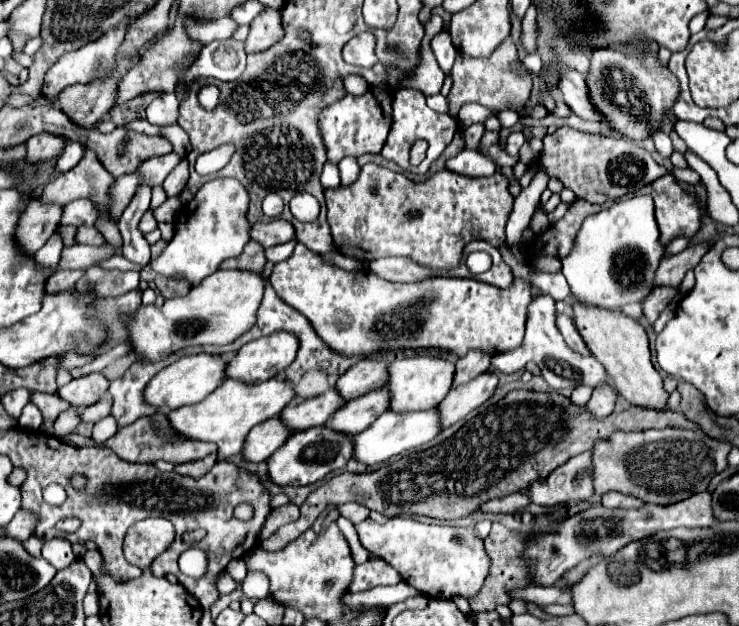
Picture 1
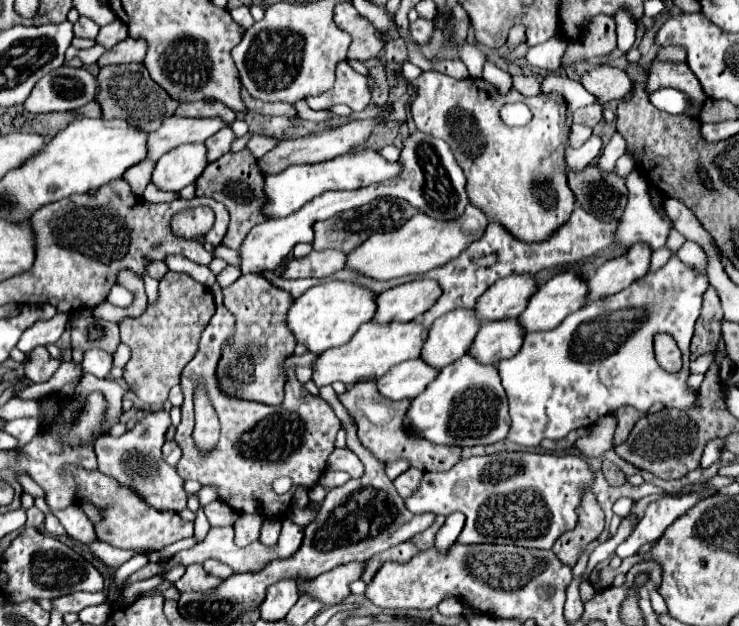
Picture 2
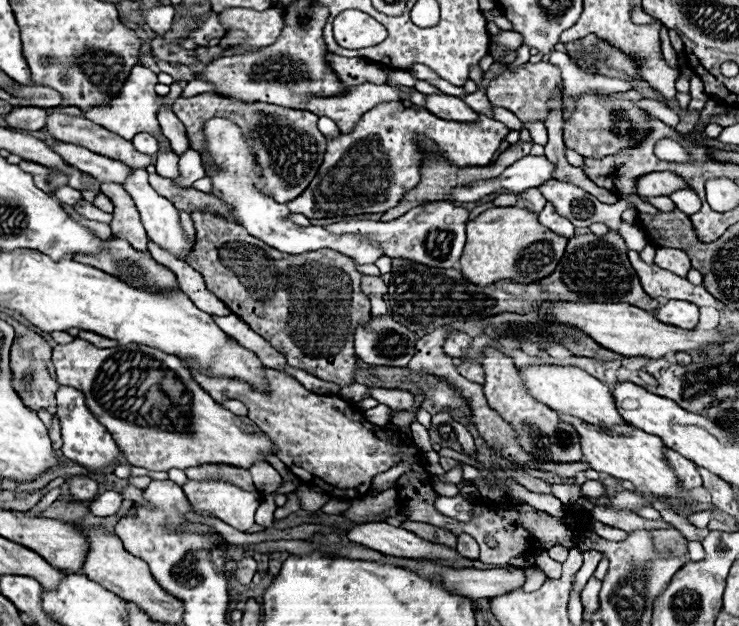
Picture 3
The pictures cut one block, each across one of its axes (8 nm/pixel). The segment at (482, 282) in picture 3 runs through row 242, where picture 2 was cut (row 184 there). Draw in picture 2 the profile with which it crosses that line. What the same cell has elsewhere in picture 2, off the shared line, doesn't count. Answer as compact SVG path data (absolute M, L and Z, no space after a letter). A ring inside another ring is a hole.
M422 72L412 82L412 88L416 88L416 96L410 104L410 112L418 130L430 136L438 136L450 144L458 166L464 170L466 194L472 204L476 204L482 212L490 214L492 220L500 222L504 228L508 228L516 238L524 242L546 240L550 232L564 224L564 220L570 216L574 208L574 196L566 184L564 172L564 148L568 142L570 126L566 124L568 104L560 94L550 92L538 96L522 96L514 88L506 94L500 94L492 84L488 84L482 78L456 80L440 72ZM506 102L528 102L532 110L532 120L522 128L506 126L498 116L502 104Z

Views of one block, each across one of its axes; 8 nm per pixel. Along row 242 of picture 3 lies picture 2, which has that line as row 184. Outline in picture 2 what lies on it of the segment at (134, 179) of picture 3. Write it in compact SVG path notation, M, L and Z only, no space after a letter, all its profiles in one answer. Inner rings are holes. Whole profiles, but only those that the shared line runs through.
M184 144L166 152L152 174L152 182L160 190L182 190L192 184L208 166L208 150L204 144Z

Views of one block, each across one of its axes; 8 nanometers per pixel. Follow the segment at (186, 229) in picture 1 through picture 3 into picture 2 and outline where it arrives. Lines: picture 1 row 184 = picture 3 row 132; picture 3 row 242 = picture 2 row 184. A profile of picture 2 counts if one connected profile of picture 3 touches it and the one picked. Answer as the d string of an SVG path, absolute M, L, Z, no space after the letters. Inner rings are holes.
M360 148L344 156L336 156L328 162L318 162L318 164L300 164L300 166L288 166L284 172L266 176L266 204L264 204L264 214L268 218L272 216L288 216L290 212L296 212L302 208L308 200L318 196L320 192L326 190L356 190L370 186L374 182L384 182L392 178L396 172L400 172L398 162L388 162L380 156L380 152L370 150L370 148Z

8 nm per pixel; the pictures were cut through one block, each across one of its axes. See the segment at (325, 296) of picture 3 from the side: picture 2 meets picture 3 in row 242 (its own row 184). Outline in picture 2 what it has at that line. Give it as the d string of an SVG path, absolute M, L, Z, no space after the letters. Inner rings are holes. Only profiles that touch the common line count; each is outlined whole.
M248 148L240 150L240 152L230 152L228 156L222 156L220 160L212 162L202 176L196 180L196 194L198 196L208 196L212 188L212 198L222 202L228 212L230 212L230 228L228 234L224 236L224 246L238 250L246 238L246 234L260 222L264 222L264 214L262 214L262 206L264 206L264 172L258 166L258 158L252 156L252 152ZM238 182L238 186L236 186ZM240 190L240 196L238 196Z

